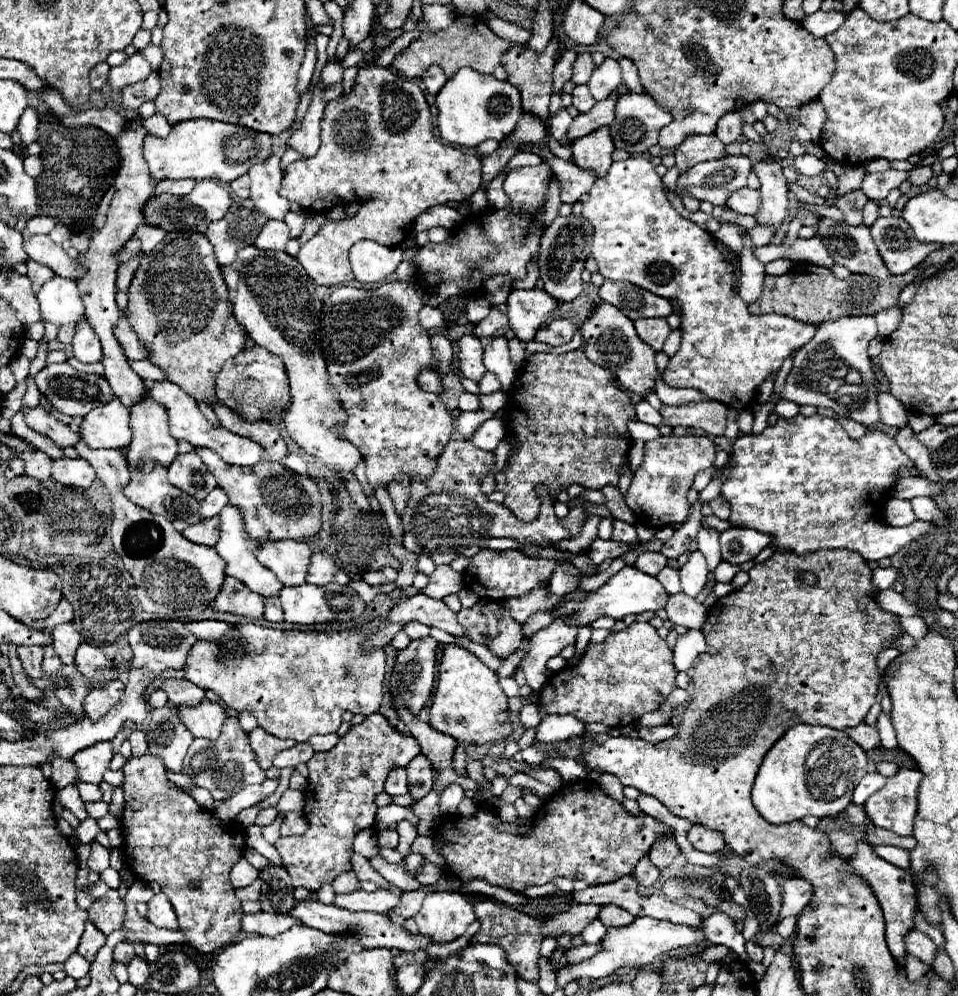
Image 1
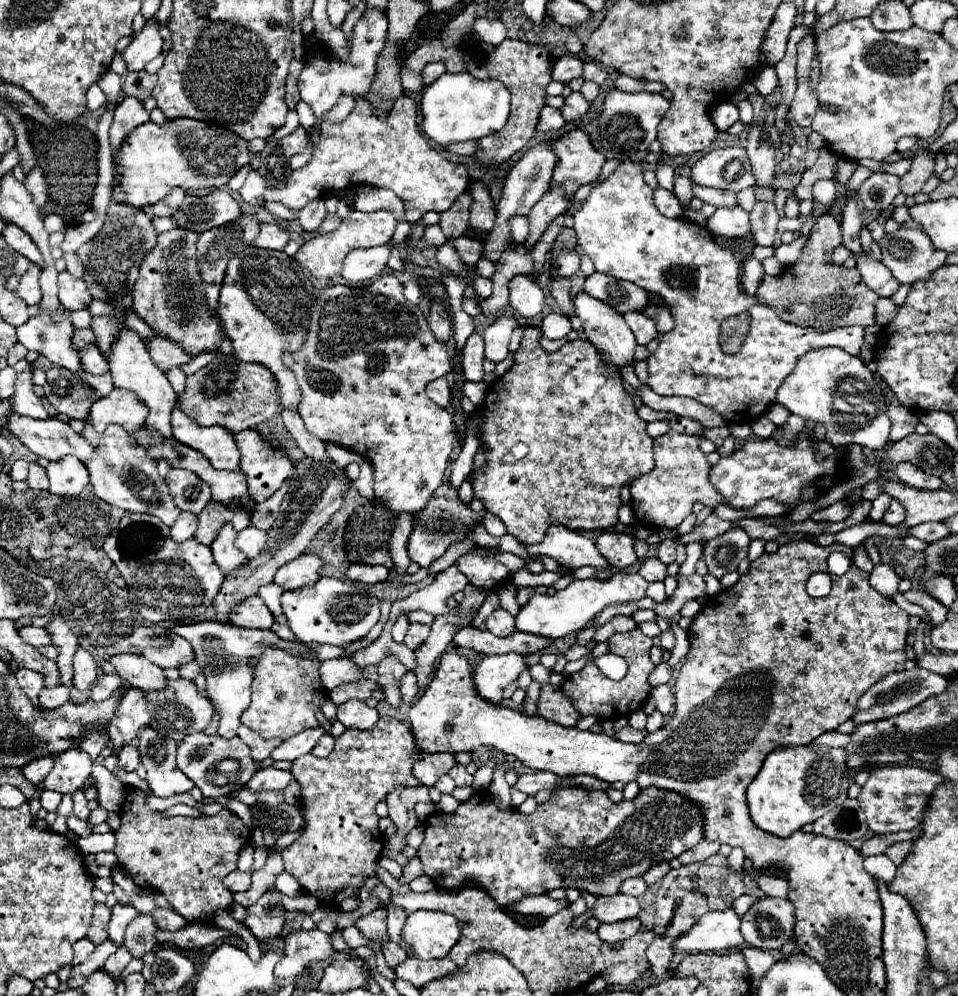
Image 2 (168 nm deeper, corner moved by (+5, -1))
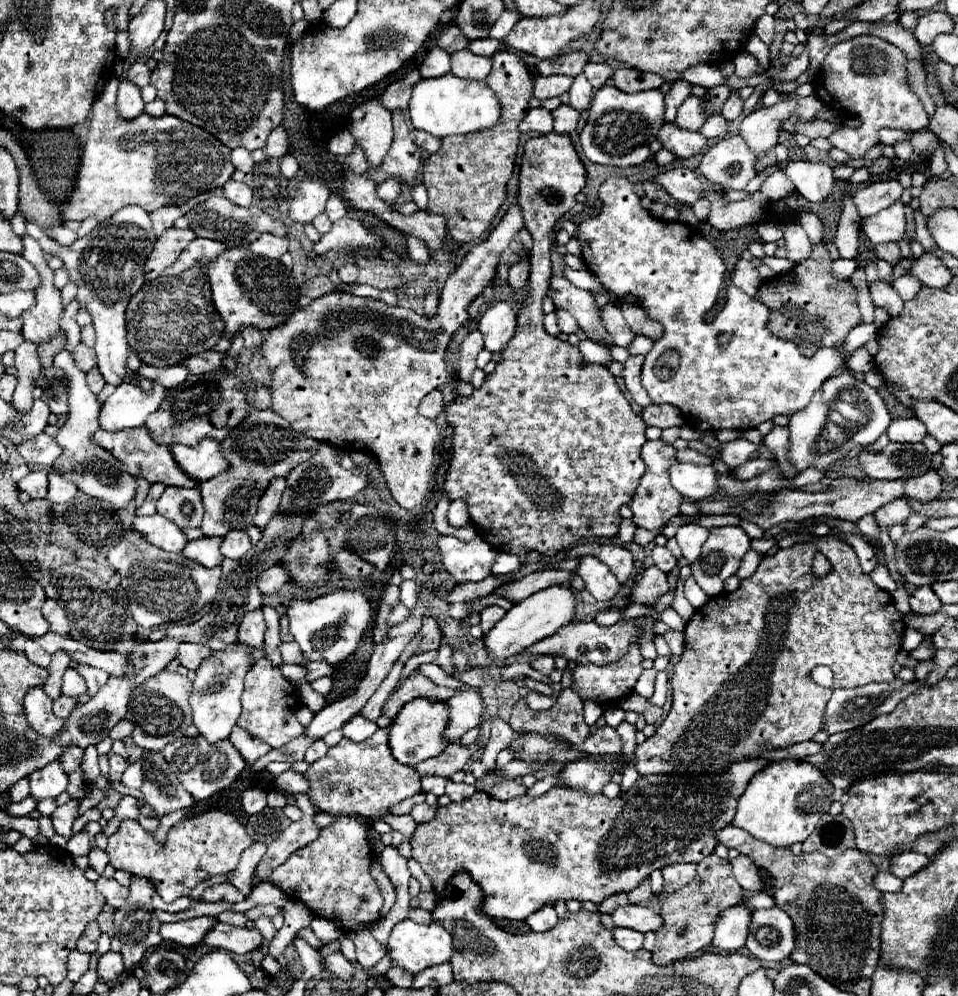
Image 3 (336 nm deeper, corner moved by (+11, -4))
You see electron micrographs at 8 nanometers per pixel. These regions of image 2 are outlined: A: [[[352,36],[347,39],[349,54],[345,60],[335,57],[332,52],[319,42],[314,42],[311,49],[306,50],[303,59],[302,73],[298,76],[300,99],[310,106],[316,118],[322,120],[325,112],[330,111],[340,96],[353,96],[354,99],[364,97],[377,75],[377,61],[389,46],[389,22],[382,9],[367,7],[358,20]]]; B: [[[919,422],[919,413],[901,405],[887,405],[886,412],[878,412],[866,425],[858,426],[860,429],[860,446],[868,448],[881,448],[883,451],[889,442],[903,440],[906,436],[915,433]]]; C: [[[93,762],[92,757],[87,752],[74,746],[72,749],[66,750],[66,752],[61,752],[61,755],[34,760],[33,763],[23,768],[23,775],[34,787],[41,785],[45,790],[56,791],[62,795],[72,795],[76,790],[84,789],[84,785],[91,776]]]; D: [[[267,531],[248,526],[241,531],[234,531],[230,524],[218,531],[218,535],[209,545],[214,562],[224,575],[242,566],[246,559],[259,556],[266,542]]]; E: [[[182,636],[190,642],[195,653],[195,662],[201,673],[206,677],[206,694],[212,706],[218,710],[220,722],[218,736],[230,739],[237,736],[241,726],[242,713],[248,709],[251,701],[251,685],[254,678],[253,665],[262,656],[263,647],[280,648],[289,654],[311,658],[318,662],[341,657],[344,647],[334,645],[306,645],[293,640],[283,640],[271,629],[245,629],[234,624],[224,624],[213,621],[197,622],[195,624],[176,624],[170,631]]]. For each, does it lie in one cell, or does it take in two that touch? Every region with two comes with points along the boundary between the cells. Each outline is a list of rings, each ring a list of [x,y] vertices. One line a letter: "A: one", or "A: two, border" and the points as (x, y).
A: one
B: two, border (886, 412), (885, 414), (890, 420), (888, 432), (888, 439), (890, 441)
C: two, border (57, 756), (49, 770), (41, 784)
D: two, border (237, 531), (233, 544), (247, 558)
E: one

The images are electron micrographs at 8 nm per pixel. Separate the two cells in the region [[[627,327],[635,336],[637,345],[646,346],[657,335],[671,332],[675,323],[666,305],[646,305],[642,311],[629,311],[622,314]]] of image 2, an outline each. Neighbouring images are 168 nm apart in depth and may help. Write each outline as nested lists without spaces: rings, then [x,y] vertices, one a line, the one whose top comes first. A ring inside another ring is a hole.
[[[649,303],[649,305],[646,305],[646,308],[641,311],[641,314],[644,314],[647,318],[654,320],[659,335],[671,332],[671,329],[674,329],[675,323],[672,318],[673,316],[666,305],[655,306],[654,304]]]
[[[641,311],[625,312],[622,317],[627,327],[633,332],[637,345],[646,346],[659,335],[654,320],[641,314]]]

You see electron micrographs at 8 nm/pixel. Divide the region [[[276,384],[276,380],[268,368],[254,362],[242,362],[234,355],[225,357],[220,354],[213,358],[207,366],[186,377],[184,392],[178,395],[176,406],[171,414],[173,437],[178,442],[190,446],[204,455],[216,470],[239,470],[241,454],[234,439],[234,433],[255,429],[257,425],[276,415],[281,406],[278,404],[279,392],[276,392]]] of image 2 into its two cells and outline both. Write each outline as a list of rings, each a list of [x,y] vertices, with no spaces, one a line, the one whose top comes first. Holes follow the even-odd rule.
[[[220,354],[207,366],[186,377],[184,392],[178,395],[176,406],[198,426],[219,425],[237,433],[255,429],[276,415],[281,406],[276,384],[268,368],[254,362],[242,362],[234,355],[225,357]]]
[[[175,406],[171,414],[171,430],[178,442],[200,452],[216,470],[239,470],[240,449],[234,433],[227,428],[219,425],[198,426],[181,408]]]

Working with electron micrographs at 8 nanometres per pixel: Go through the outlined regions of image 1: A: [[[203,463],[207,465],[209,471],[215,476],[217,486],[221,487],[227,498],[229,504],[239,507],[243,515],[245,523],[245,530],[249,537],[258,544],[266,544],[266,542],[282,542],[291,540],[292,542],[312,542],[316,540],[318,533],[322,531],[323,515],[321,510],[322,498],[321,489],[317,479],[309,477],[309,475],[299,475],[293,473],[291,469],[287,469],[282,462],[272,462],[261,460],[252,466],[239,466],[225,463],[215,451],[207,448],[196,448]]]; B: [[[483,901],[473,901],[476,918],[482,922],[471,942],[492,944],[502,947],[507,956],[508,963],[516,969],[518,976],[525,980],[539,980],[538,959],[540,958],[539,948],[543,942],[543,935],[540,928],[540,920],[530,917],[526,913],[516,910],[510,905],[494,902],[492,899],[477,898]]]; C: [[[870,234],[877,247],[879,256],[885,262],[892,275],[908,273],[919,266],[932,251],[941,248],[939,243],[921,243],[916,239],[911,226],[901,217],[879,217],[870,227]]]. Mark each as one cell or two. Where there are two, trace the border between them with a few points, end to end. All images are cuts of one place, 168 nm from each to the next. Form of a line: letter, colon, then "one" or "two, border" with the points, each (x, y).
A: one
B: one
C: one

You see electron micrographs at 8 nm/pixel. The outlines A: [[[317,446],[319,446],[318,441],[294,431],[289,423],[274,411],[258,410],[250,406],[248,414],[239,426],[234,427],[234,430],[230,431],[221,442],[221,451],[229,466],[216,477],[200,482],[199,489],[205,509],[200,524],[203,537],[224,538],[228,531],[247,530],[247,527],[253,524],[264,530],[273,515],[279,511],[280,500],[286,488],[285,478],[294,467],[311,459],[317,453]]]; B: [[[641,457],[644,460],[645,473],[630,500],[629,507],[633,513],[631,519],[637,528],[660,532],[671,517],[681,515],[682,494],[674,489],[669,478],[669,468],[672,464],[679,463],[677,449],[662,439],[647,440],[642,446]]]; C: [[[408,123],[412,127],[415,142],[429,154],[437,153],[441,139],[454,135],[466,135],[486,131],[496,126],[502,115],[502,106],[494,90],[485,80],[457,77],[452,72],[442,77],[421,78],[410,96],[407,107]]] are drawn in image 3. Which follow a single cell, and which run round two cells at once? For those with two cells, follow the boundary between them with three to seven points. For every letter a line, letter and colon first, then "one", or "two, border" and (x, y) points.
A: two, border (284, 478), (275, 477), (267, 485), (256, 503), (255, 513), (252, 516), (253, 523)
B: one
C: two, border (413, 131), (415, 129), (423, 130), (433, 134), (440, 140)

